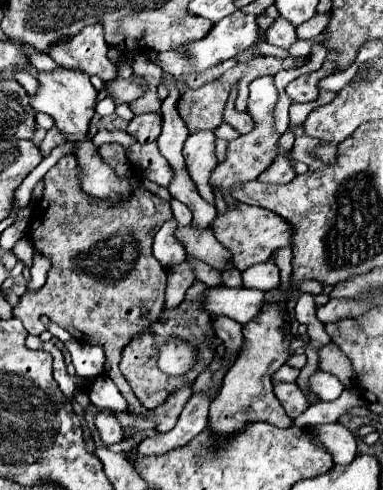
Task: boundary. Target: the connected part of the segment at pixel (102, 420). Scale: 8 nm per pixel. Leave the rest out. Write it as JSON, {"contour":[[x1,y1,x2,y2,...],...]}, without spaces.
{"contour":[[104,410,98,413,95,425,98,429,101,440,104,443,115,443,115,441,121,441,122,427,113,413,107,413,110,411]]}

